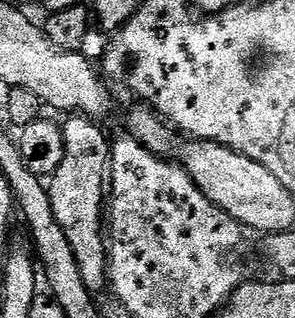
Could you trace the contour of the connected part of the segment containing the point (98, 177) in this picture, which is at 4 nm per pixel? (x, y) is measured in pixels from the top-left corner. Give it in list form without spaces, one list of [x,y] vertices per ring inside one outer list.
[[[68,115],[63,118],[64,154],[58,171],[53,173],[46,188],[50,195],[50,203],[54,207],[54,219],[58,219],[58,227],[66,234],[70,242],[70,251],[74,251],[74,259],[78,263],[78,271],[82,271],[82,283],[94,295],[105,292],[108,285],[108,242],[106,240],[106,186],[110,181],[112,164],[112,146],[110,137],[99,129],[97,122],[91,117]]]

